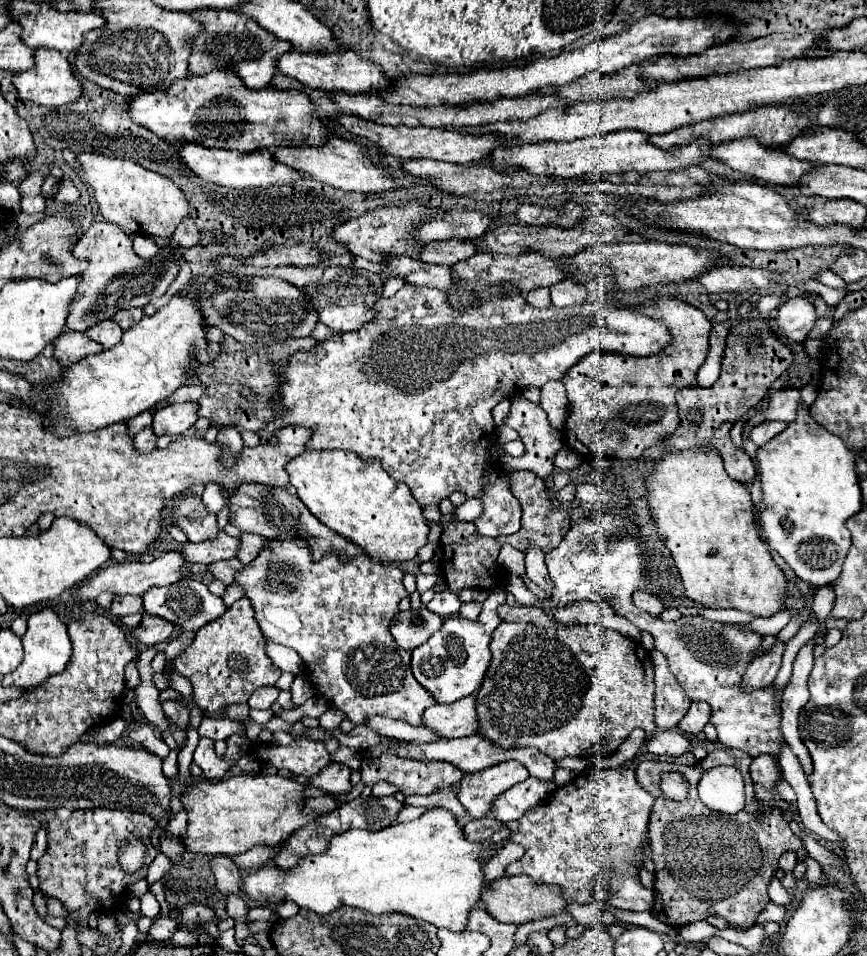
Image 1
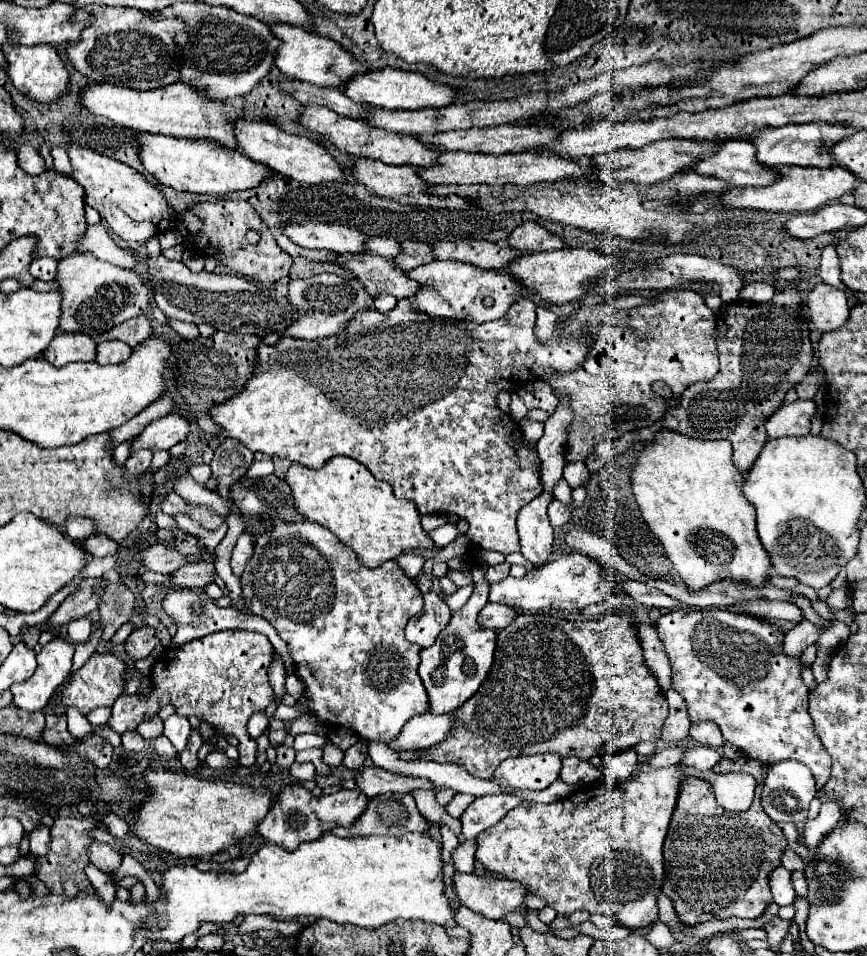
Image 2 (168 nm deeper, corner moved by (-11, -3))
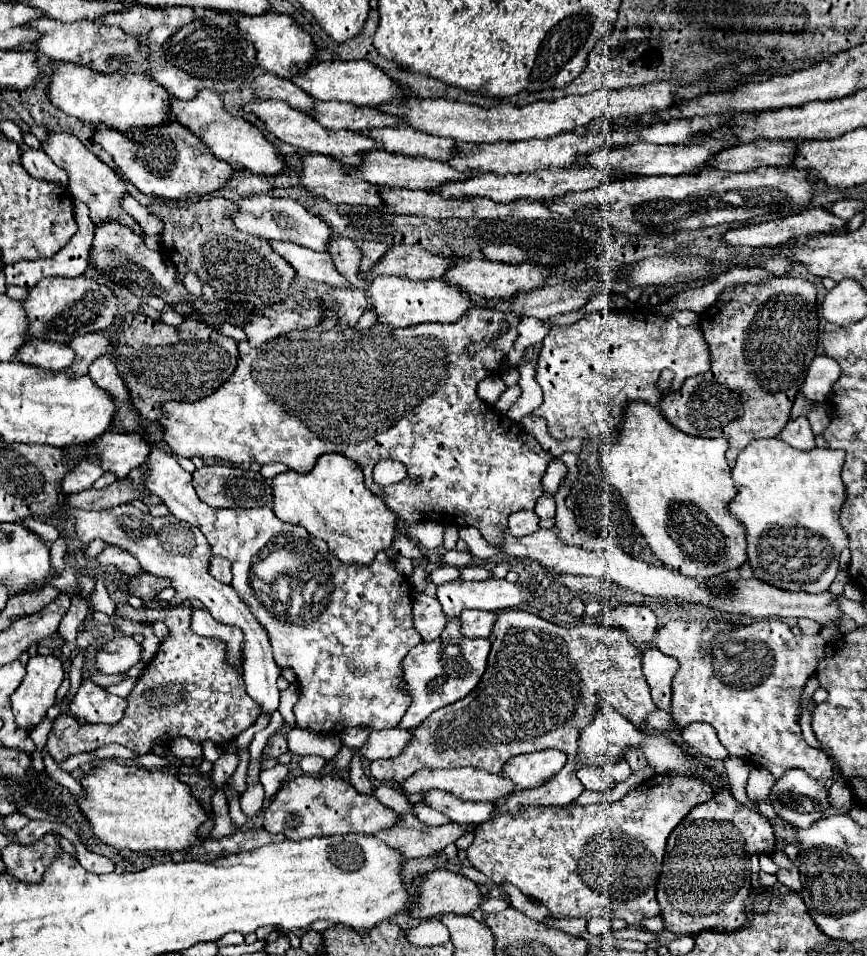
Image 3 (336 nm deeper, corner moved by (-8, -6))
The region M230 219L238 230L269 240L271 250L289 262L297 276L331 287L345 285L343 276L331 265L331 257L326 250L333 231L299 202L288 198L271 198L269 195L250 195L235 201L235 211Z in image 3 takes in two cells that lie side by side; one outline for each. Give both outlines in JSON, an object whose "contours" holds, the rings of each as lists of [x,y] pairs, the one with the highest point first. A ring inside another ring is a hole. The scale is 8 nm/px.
{"contours":[[[[250,195],[235,201],[235,211],[231,213],[231,221],[238,230],[251,236],[265,240],[294,242],[294,244],[311,248],[311,250],[327,252],[327,243],[333,236],[333,231],[326,222],[309,212],[299,202],[288,198],[276,198],[269,195]]],[[[269,240],[271,250],[282,256],[296,270],[297,276],[306,281],[326,283],[331,287],[343,287],[343,276],[331,265],[327,252],[311,250],[294,242]]]]}

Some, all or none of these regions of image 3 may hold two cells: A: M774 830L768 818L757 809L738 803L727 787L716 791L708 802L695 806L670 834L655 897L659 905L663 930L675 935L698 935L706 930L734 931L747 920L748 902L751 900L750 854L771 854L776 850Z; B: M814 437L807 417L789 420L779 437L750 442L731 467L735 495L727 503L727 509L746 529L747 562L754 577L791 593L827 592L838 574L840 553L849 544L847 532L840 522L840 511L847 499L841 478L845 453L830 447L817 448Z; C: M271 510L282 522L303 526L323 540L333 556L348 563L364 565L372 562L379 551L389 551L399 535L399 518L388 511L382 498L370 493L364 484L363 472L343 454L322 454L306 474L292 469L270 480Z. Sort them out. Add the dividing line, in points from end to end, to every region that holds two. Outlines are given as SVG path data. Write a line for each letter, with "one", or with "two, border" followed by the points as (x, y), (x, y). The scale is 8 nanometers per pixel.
A: one
B: two, border (779, 438), (798, 449), (809, 450), (813, 447), (816, 448)
C: one

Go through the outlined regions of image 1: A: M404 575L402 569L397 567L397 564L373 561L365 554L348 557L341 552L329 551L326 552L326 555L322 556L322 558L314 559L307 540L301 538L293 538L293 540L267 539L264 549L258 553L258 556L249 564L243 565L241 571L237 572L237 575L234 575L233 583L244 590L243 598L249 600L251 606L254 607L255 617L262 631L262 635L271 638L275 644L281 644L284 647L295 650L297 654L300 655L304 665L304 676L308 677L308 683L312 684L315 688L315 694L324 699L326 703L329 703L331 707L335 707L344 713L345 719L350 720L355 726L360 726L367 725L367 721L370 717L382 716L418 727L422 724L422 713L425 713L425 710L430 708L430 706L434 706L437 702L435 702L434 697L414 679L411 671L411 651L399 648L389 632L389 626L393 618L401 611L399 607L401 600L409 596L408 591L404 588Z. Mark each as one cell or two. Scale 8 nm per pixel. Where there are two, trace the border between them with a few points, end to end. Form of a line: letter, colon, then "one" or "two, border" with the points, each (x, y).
A: one

